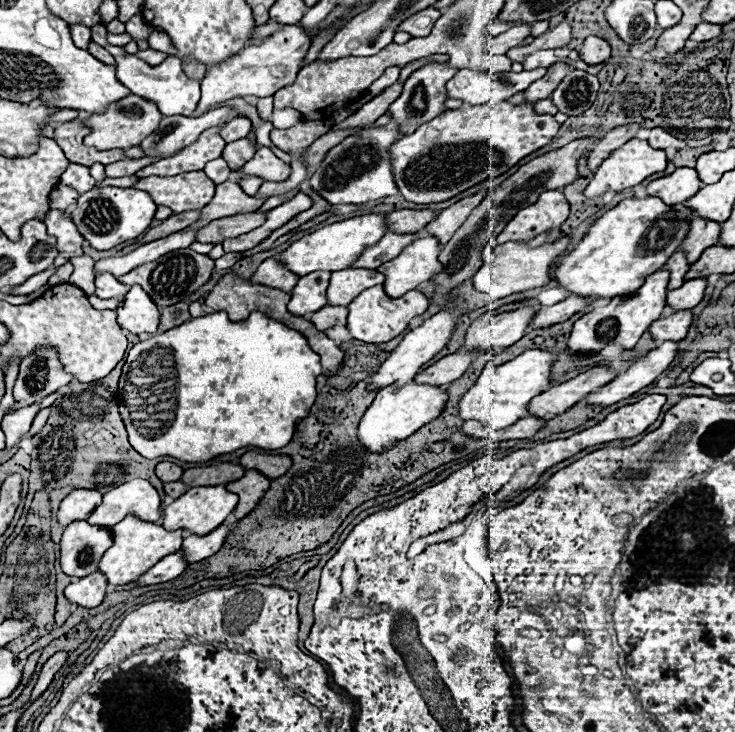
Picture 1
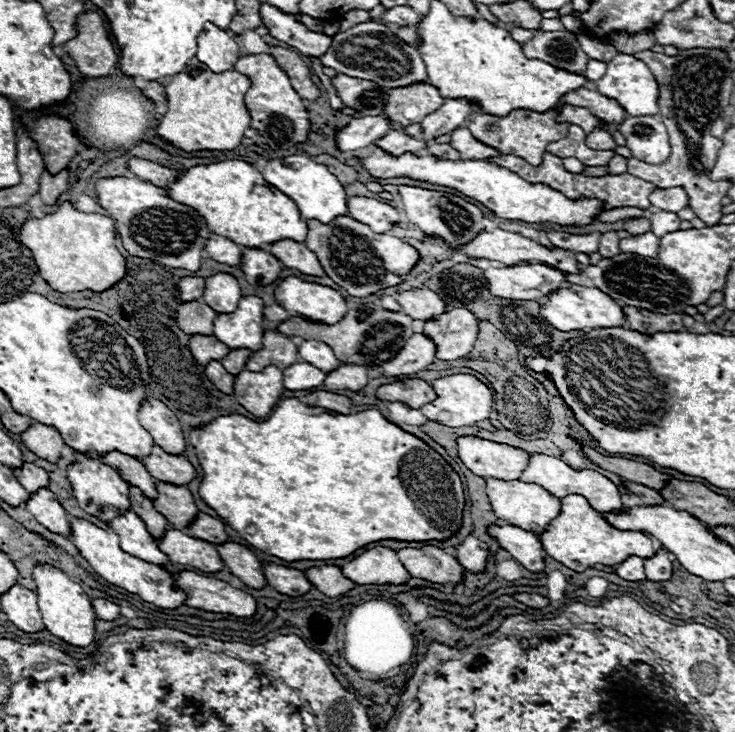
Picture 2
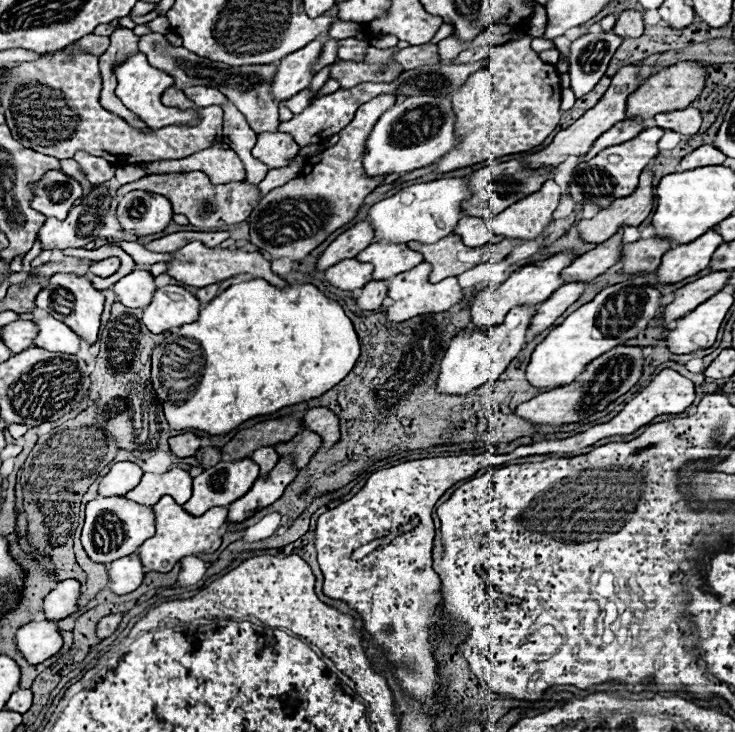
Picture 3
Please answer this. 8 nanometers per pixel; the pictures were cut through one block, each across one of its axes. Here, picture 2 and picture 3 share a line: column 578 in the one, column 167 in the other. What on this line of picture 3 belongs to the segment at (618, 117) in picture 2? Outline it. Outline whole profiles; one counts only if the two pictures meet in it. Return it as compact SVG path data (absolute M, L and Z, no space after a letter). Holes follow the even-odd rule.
M168 88L166 96L164 96L164 102L166 102L166 106L174 106L174 108L180 108L180 110L188 110L188 108L194 106L192 100L188 100L184 96L184 92L176 90L176 88Z

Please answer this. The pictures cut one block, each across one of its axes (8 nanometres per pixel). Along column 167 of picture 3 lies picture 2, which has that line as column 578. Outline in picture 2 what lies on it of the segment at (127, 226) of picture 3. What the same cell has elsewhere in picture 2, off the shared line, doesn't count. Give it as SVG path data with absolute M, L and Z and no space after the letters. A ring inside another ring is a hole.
M376 148L374 156L362 158L364 166L374 178L394 178L394 176L408 176L416 180L428 180L432 184L442 184L460 190L462 194L482 202L486 208L490 208L500 218L510 220L524 220L530 224L542 224L542 222L554 222L560 226L590 226L594 218L604 212L604 204L596 198L578 198L570 200L562 192L548 188L544 184L530 184L518 174L496 166L488 162L466 162L466 160L438 160L434 156L412 156L410 152L402 156L390 156Z

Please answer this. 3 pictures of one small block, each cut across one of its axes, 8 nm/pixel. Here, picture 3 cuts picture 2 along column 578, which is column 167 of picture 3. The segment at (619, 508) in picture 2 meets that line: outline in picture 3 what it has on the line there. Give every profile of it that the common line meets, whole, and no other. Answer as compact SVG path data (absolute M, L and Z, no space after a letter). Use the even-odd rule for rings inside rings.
M172 468L164 474L146 472L142 476L142 482L134 490L130 490L126 498L136 504L152 506L164 494L172 496L176 504L184 504L184 500L188 500L188 496L192 494L192 478L188 476L188 472L182 468Z

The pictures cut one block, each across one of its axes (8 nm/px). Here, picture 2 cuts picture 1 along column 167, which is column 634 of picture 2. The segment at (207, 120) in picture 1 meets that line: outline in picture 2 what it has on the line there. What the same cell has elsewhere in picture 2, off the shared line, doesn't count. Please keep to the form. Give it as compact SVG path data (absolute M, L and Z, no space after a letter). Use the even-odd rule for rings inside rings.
M634 116L618 128L626 136L632 156L648 164L664 164L670 158L670 138L660 116Z

